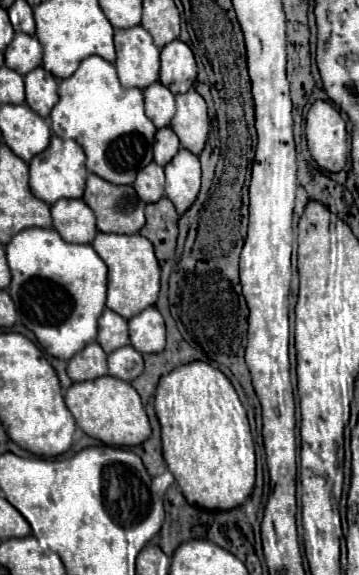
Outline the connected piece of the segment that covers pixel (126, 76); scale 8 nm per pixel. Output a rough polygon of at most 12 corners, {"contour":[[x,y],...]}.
{"contour":[[143,26],[115,30],[123,88],[159,80],[159,48]]}

